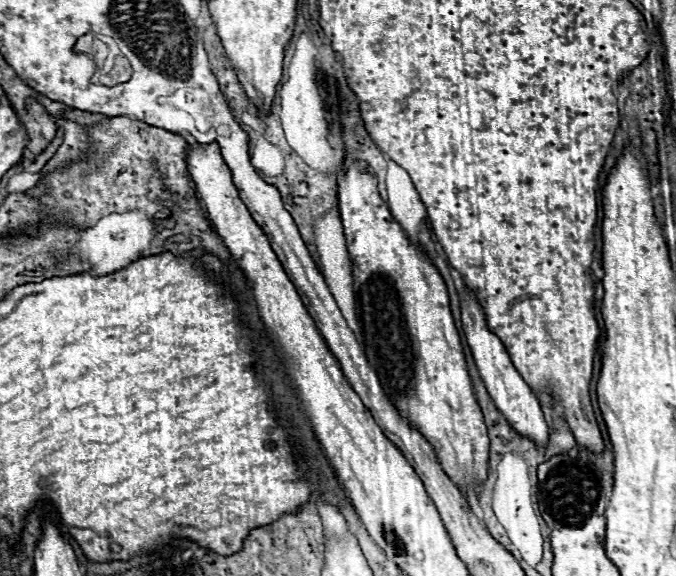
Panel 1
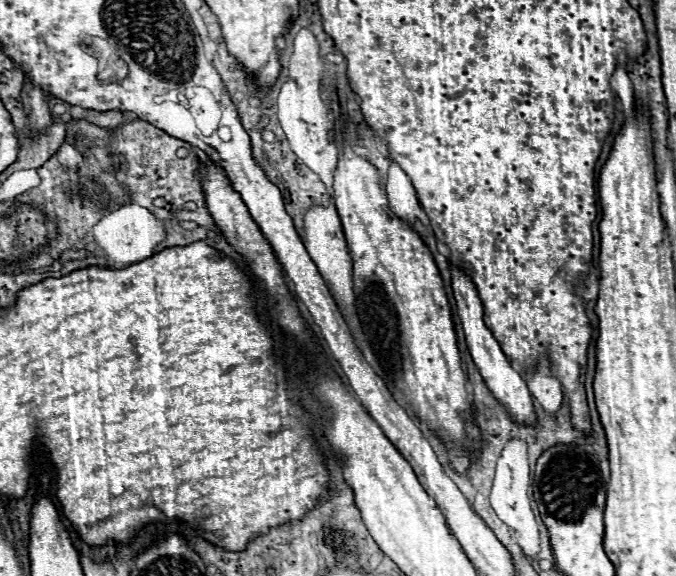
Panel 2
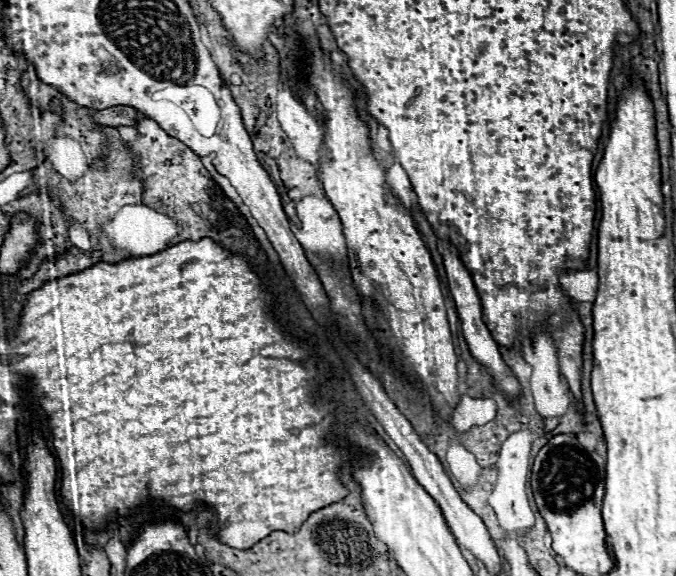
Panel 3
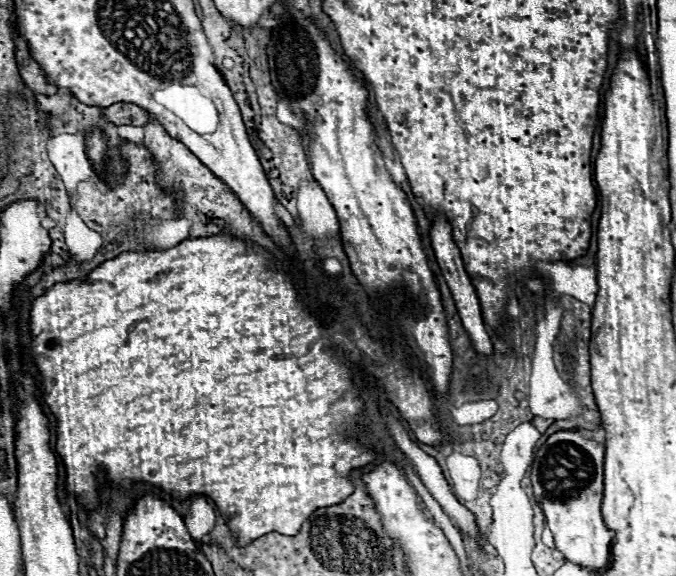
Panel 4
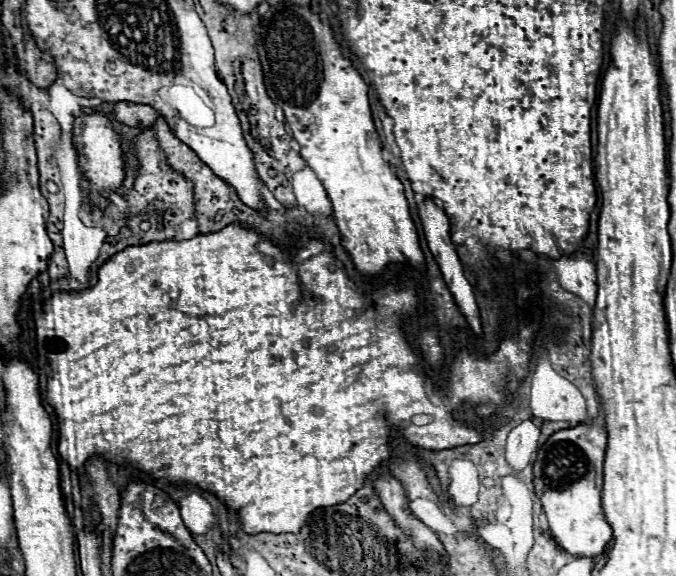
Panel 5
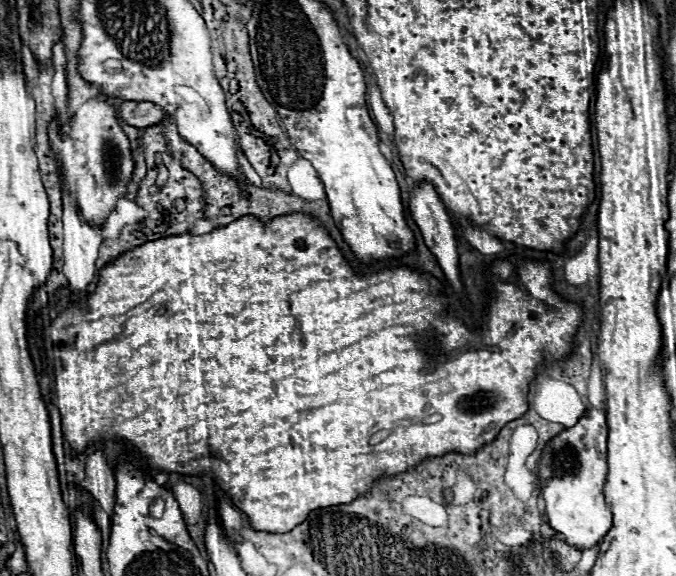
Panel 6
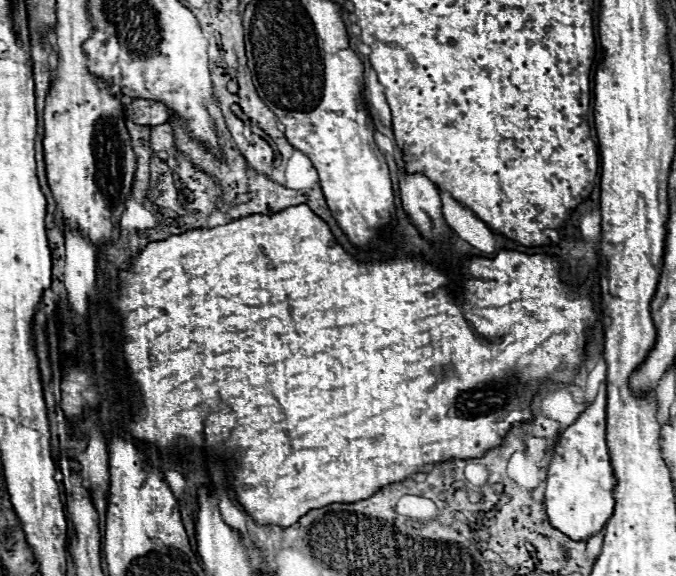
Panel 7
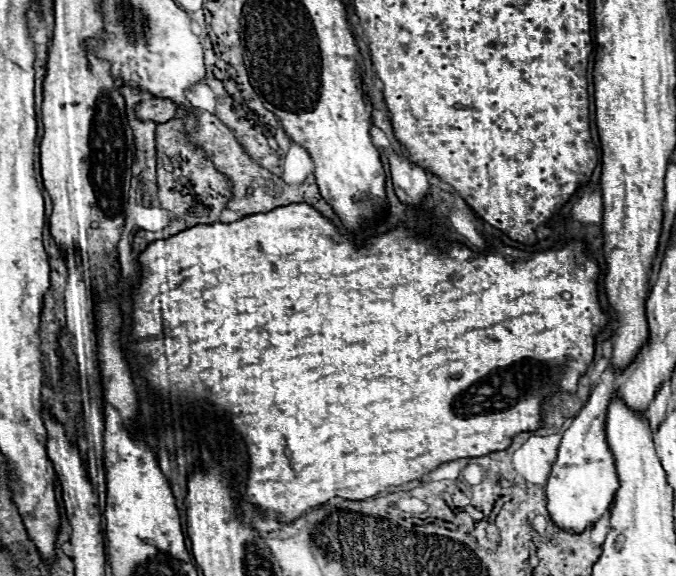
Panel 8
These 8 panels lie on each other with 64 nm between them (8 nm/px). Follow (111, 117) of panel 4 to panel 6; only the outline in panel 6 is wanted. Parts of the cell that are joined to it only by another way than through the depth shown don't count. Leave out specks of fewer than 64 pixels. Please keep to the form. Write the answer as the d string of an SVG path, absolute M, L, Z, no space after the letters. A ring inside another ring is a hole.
M122 102L118 108L120 120L134 128L156 126L164 120L164 110L152 102Z

